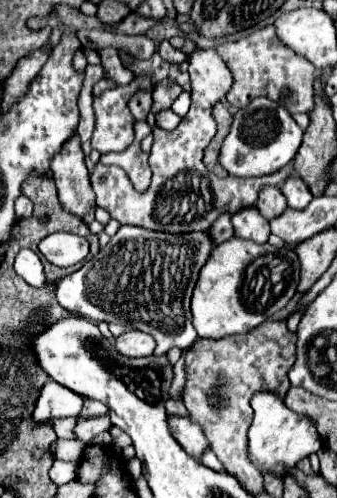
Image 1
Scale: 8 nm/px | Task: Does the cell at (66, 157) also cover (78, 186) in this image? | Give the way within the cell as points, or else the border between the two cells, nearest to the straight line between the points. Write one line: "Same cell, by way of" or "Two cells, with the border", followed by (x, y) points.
Same cell, by way of (77, 175)

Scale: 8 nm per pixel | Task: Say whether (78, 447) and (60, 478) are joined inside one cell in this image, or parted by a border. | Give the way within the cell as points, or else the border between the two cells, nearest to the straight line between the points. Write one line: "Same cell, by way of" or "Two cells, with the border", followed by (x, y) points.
Two cells, with the border (54, 461), (62, 460), (65, 462), (78, 463)

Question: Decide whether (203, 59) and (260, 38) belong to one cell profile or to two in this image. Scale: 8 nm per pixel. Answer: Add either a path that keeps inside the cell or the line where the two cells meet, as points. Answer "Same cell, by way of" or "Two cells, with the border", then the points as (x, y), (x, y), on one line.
Two cells, with the border (215, 46), (217, 54), (223, 59), (233, 77), (233, 83), (226, 97)

